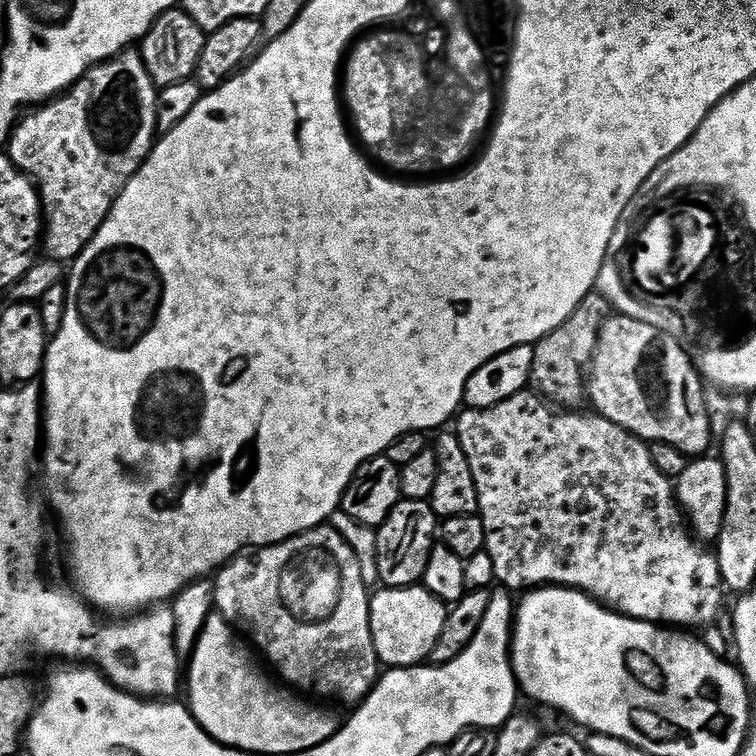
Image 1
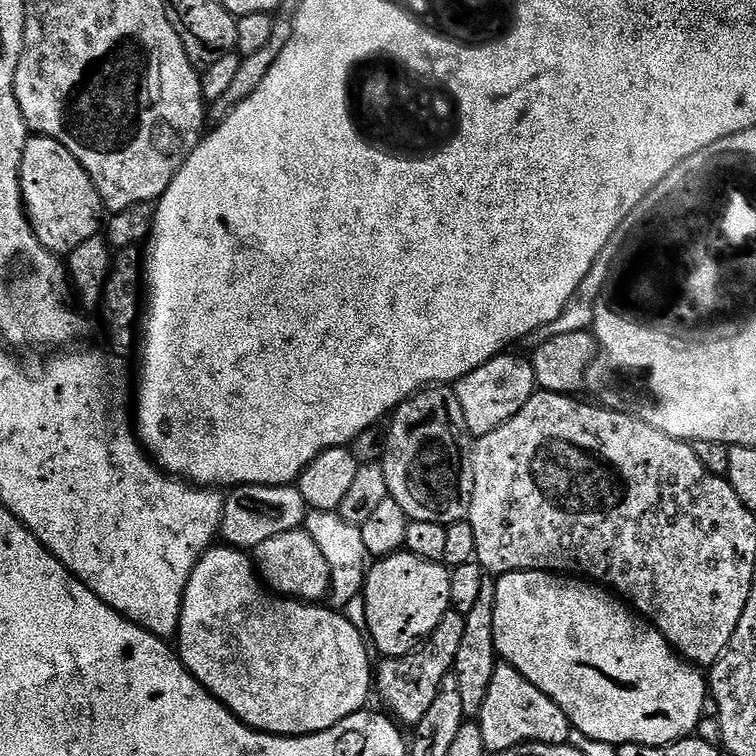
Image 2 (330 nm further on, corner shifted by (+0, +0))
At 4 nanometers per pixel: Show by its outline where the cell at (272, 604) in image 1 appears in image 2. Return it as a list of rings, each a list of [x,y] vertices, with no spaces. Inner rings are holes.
[[[297,530],[268,538],[254,550],[257,573],[273,593],[284,598],[295,598],[305,602],[320,602],[329,595],[331,586],[330,566],[322,551],[310,534]]]

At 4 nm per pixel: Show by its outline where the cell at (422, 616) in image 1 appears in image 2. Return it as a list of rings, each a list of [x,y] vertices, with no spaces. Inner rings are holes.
[[[407,550],[377,559],[367,569],[362,593],[366,606],[367,635],[374,638],[381,657],[407,656],[431,636],[438,622],[442,622],[444,615],[452,608],[451,577],[451,571],[443,563],[423,560]]]

